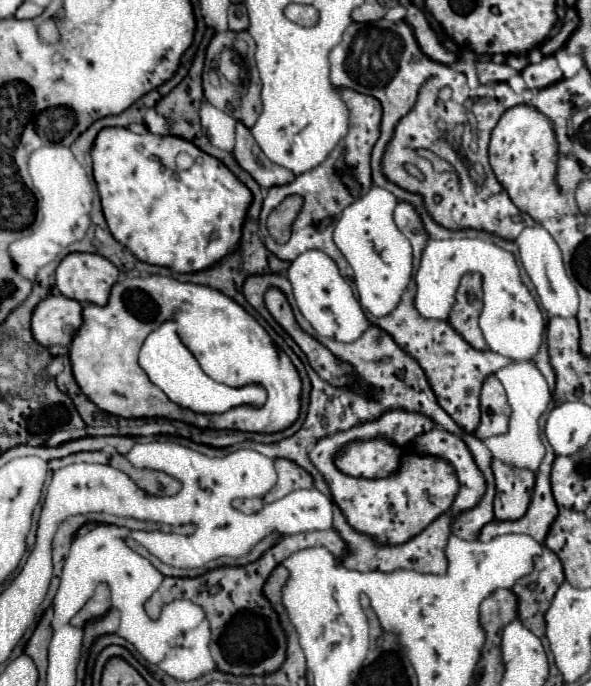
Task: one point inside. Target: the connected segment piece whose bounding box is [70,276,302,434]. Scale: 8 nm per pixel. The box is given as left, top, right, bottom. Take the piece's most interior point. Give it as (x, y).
(230, 346)

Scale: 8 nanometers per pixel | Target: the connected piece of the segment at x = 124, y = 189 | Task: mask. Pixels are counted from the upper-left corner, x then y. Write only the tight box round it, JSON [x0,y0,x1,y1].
[92,128,250,272]

